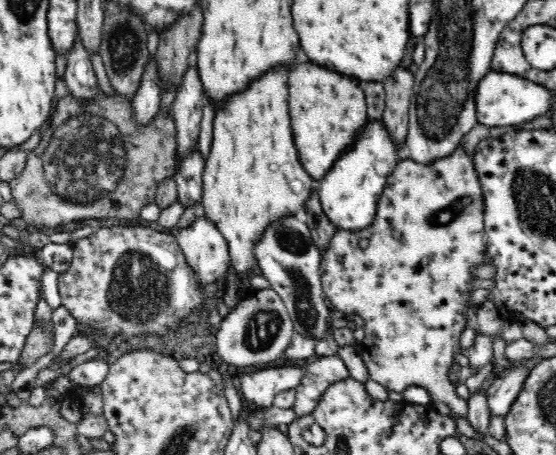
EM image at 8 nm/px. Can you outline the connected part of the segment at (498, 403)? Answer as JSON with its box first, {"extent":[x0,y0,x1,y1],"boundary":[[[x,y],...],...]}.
{"extent":[486,366,529,417],"boundary":[[[526,366],[509,368],[500,375],[500,378],[493,380],[493,383],[486,390],[487,404],[489,404],[489,410],[491,410],[491,417],[493,414],[504,417],[510,410],[529,372]]]}

